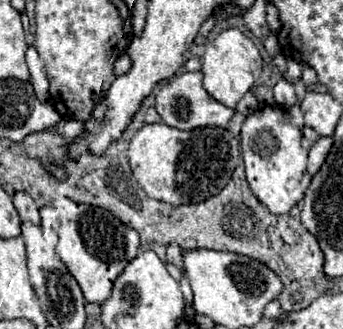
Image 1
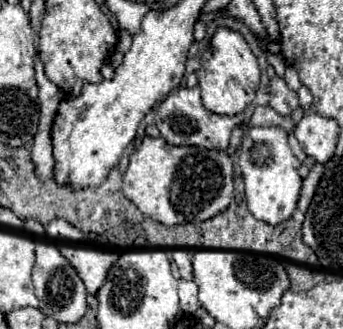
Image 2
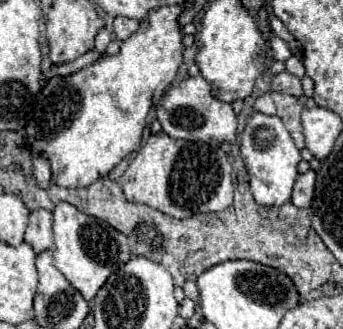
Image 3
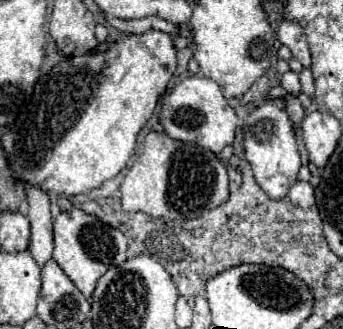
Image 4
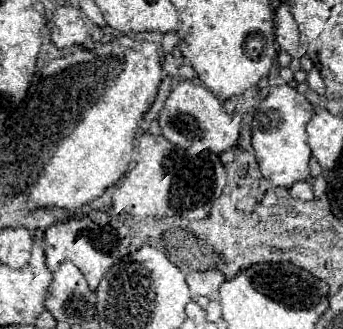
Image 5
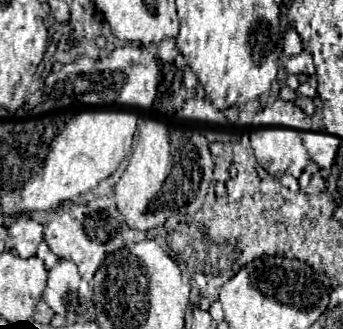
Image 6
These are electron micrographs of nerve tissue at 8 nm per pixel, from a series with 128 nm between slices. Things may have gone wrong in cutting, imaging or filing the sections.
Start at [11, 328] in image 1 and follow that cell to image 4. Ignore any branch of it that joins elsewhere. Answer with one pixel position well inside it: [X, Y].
[35, 327]

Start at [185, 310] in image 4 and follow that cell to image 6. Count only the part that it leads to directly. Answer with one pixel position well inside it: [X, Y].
[201, 321]

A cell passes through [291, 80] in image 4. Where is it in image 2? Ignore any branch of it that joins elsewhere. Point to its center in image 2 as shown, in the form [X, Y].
[281, 99]

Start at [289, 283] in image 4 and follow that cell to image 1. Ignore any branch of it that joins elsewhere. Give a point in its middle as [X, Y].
[232, 289]

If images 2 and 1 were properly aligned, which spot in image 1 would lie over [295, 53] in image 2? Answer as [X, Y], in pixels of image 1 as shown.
[299, 40]

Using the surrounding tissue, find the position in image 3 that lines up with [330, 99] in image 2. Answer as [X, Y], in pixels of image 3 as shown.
[331, 89]

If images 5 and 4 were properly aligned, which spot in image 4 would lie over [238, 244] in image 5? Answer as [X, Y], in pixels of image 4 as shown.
[233, 249]

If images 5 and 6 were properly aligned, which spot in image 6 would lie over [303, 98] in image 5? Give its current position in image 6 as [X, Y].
[297, 114]

